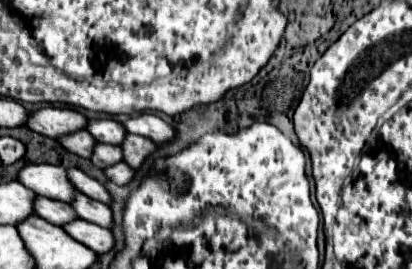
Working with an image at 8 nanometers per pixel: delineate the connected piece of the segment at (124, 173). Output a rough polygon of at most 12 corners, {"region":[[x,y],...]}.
{"region":[[116,163],[104,169],[106,177],[116,185],[128,185],[134,169],[128,163]]}

